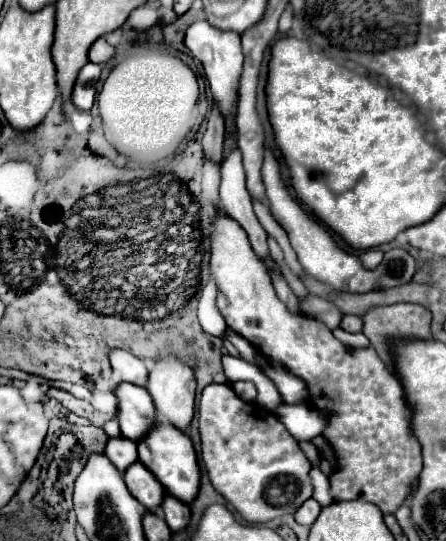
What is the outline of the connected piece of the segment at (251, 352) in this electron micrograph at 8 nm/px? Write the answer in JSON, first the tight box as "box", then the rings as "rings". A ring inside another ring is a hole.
{"box":[225,330,255,362],"rings":[[[227,330],[225,338],[227,338],[229,342],[233,342],[233,344],[235,344],[235,348],[241,352],[241,358],[245,358],[247,362],[253,362],[253,360],[255,360],[255,348],[253,348],[253,346],[243,338],[243,336],[239,336],[239,334],[235,334],[235,332]]]}

